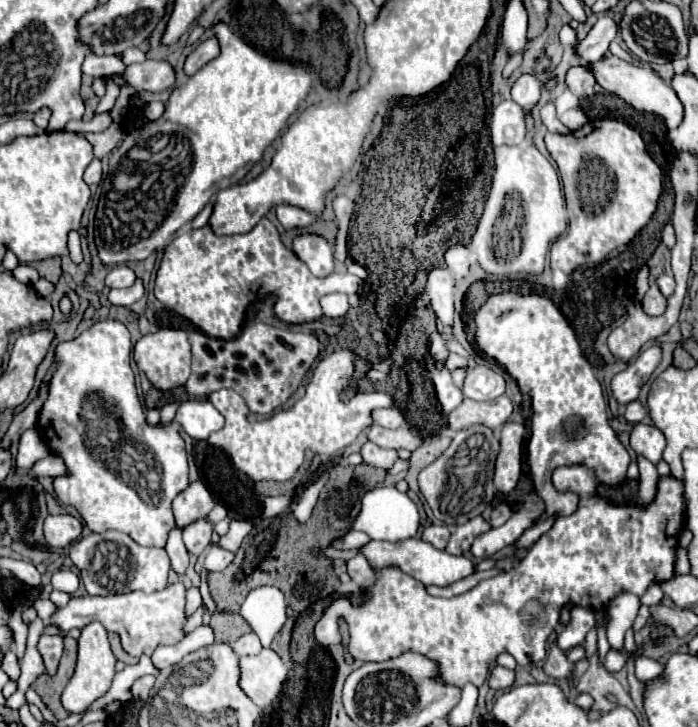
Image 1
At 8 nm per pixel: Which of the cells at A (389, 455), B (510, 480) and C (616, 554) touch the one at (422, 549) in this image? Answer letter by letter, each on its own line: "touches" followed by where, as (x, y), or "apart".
A: apart
B: apart
C: touches (403, 572)

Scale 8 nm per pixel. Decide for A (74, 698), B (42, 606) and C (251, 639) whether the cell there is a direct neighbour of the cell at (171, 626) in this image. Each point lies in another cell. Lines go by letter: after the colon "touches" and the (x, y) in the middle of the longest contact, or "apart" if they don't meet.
A: touches (98, 623)
B: touches (50, 614)
C: apart

